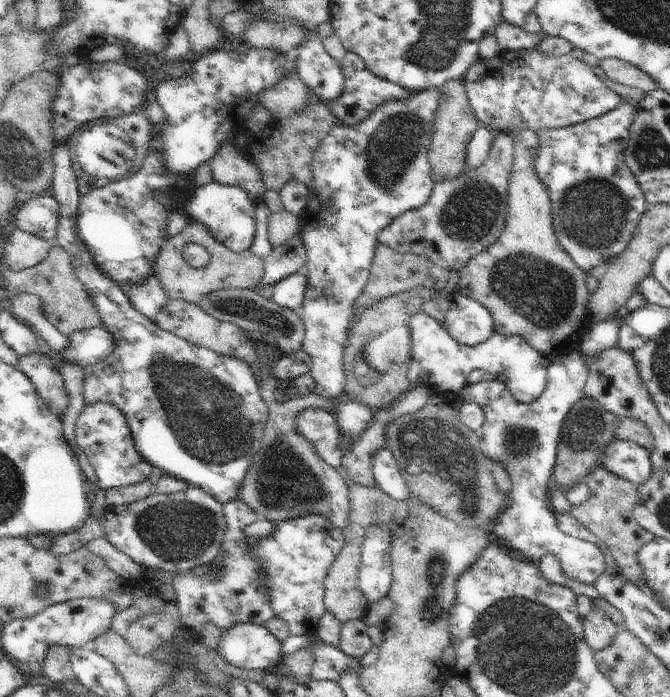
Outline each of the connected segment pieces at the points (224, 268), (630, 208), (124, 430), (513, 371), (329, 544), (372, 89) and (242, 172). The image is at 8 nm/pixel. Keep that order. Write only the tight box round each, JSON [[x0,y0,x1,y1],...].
[[155,217,264,303],[534,102,649,273],[75,402,156,488],[408,312,550,404],[248,516,344,636],[329,51,414,126],[210,140,267,198]]

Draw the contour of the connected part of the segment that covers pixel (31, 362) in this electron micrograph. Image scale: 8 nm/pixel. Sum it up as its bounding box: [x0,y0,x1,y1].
[17,351,68,417]

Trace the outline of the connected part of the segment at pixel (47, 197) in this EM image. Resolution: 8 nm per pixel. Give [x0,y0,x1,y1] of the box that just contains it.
[13,192,60,240]

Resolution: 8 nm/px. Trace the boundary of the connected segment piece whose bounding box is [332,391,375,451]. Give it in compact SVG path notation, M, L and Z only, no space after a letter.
M343 391L342 396L337 398L332 404L336 416L338 416L339 431L346 436L346 444L348 451L352 450L352 446L367 432L368 422L372 420L373 409L354 398L350 398L350 394Z

